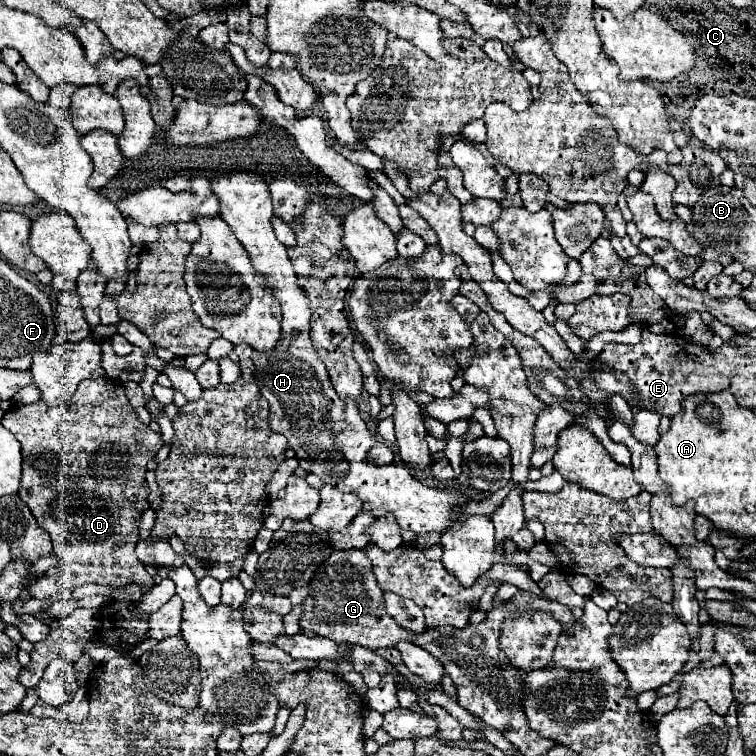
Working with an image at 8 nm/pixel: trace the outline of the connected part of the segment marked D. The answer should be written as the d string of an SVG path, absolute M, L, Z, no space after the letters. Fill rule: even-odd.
M107 375L91 377L79 385L71 401L57 407L47 407L43 401L13 407L5 413L1 423L19 439L23 451L19 497L35 515L39 527L51 535L53 551L59 557L59 573L37 579L35 585L31 585L31 595L35 599L45 599L83 583L97 583L111 589L141 585L145 593L149 593L155 583L145 565L137 559L135 547L139 543L141 515L149 507L151 491L145 479L147 463L163 447L163 439L149 425L141 423L127 399L125 385Z

